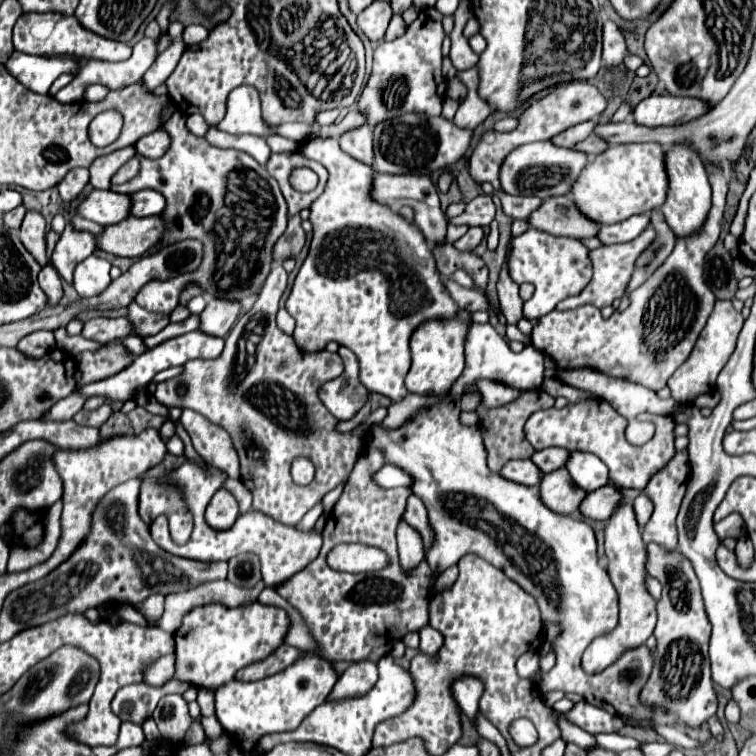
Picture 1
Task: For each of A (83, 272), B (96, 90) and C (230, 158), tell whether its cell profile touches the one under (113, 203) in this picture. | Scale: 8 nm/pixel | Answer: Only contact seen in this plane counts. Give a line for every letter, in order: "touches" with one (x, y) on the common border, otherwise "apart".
A: apart
B: apart
C: touches (119, 192)

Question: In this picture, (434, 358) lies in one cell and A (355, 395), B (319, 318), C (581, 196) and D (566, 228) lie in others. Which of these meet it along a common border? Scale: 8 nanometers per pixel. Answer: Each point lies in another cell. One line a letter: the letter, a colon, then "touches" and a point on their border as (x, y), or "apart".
A: apart
B: touches (410, 347)
C: apart
D: apart

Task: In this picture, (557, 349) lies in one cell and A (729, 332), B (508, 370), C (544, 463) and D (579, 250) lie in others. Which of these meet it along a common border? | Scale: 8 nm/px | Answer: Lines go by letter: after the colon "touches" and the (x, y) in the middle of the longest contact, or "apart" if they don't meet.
A: touches (694, 343)
B: touches (537, 348)
C: apart
D: touches (548, 313)

